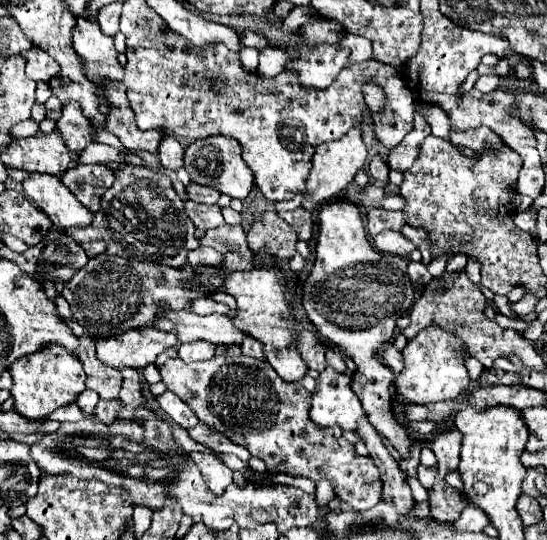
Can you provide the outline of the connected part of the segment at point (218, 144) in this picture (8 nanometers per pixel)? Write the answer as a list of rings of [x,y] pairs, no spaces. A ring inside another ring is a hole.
[[[213,137],[213,139],[197,139],[185,149],[185,169],[193,183],[207,185],[217,189],[223,195],[245,199],[253,189],[253,173],[245,167],[241,159],[241,145],[229,137]]]

